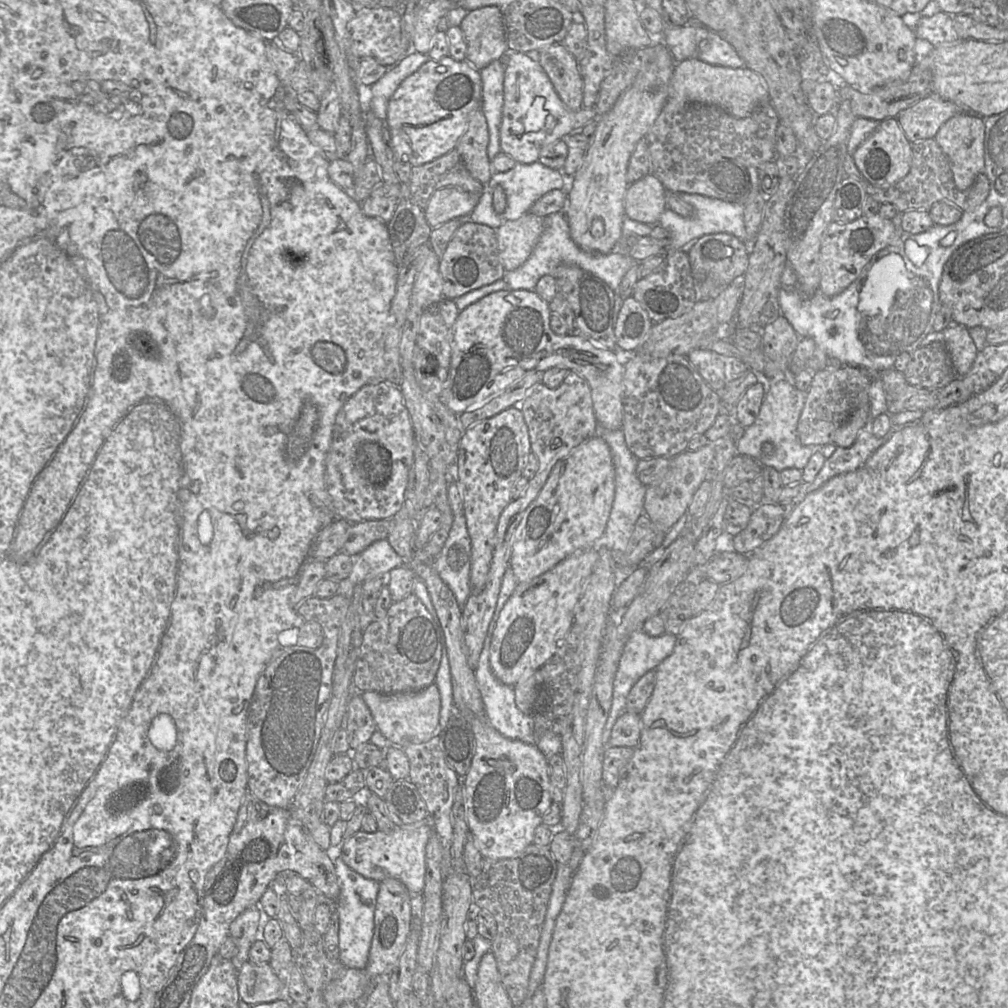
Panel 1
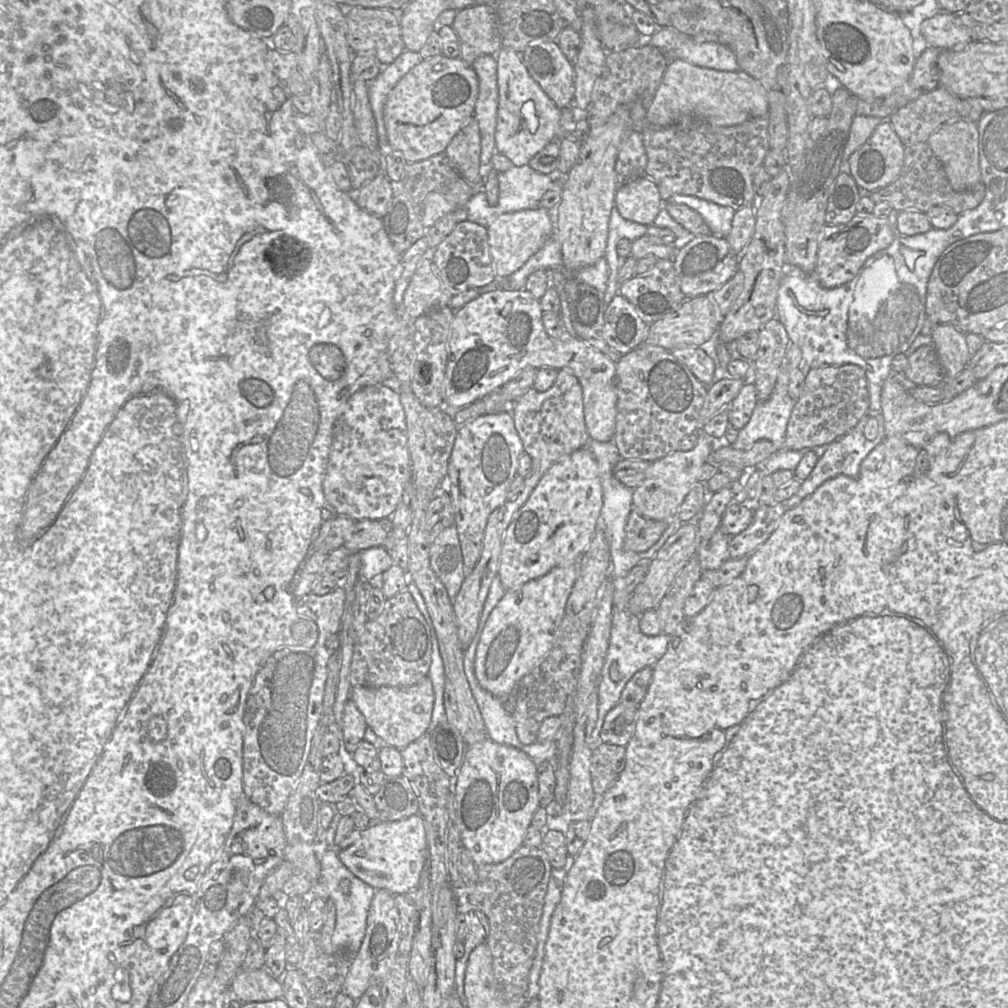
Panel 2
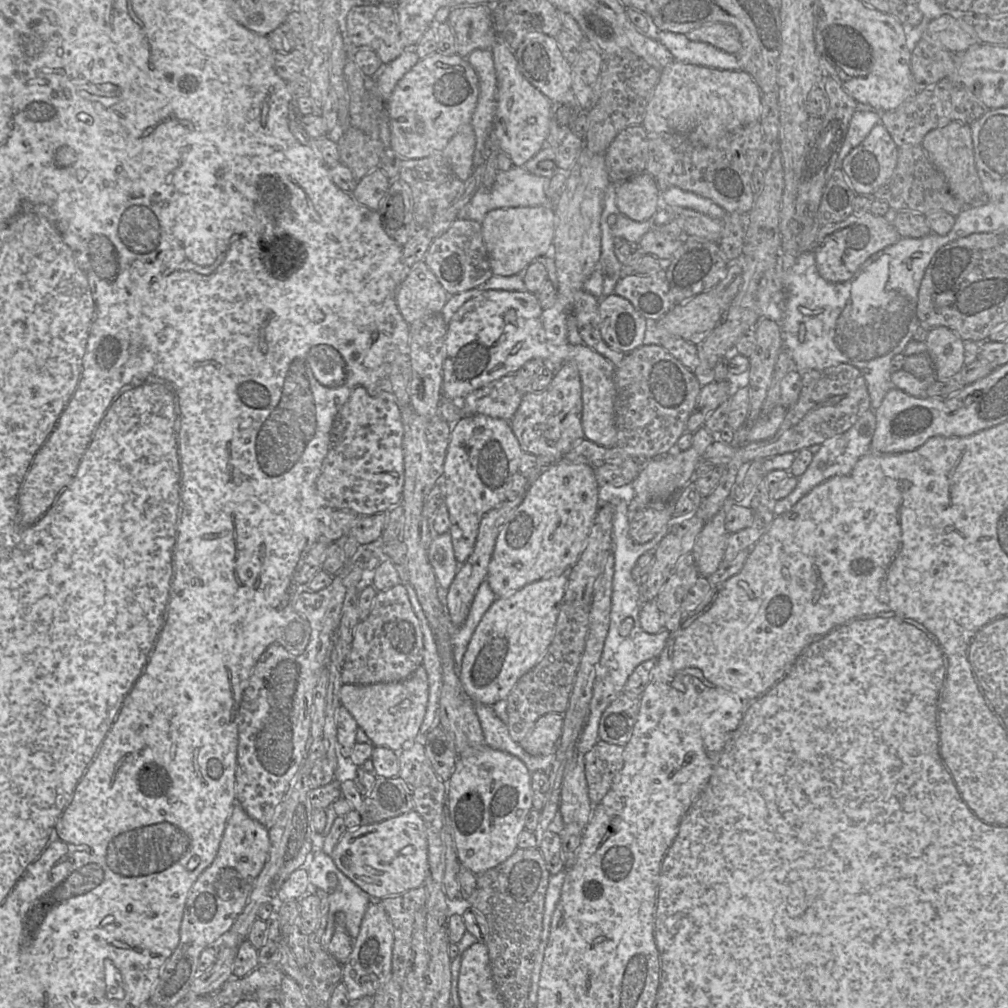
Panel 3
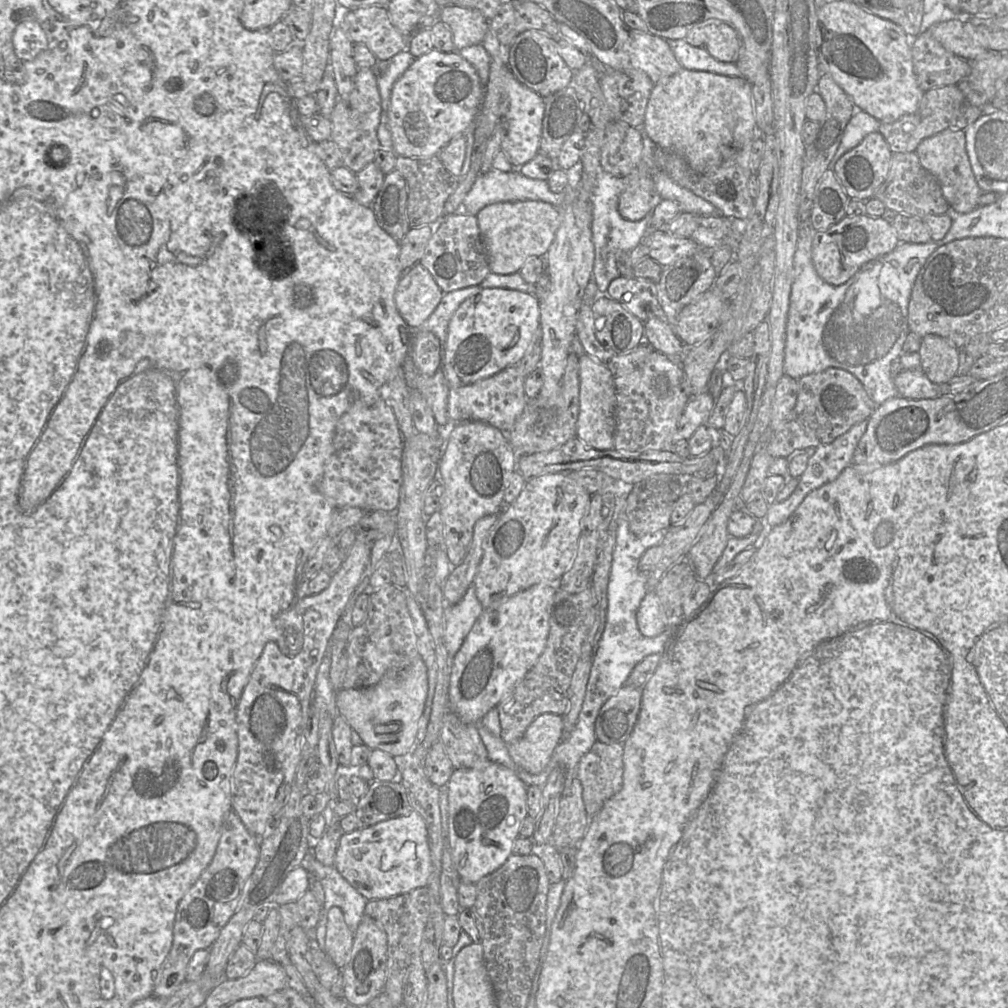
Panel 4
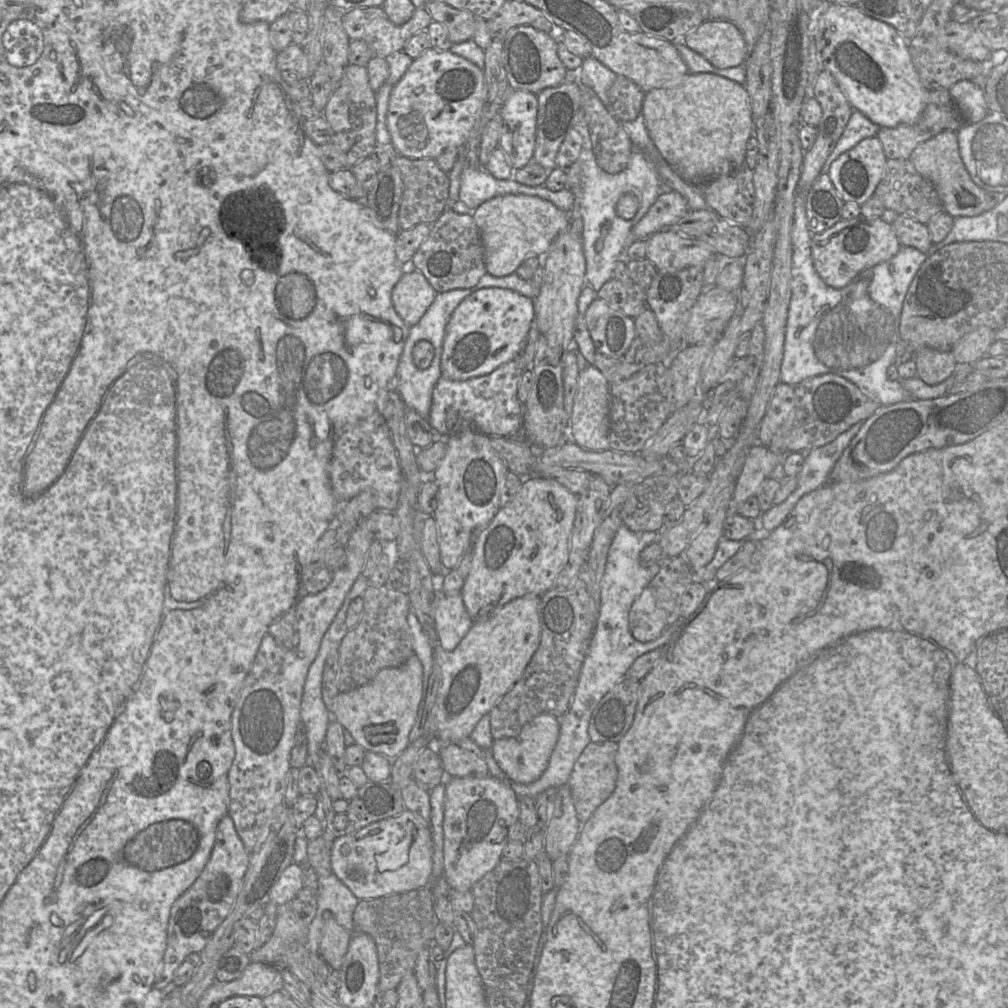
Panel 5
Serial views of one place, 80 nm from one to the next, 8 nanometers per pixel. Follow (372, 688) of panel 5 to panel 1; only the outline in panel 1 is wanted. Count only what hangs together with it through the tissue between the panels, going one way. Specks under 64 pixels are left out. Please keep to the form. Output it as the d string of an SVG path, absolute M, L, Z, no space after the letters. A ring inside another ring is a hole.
M435 683L414 692L383 694L374 691L360 692L369 707L377 730L380 731L392 745L405 747L411 743L430 740L440 728L439 716L441 709L440 692Z

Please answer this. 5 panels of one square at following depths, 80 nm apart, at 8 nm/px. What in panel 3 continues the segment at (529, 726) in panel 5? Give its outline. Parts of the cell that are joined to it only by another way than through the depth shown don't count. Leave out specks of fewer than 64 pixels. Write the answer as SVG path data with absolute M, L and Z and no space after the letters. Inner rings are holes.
M548 713L535 724L532 732L520 743L523 750L532 756L554 752L564 725L564 714Z

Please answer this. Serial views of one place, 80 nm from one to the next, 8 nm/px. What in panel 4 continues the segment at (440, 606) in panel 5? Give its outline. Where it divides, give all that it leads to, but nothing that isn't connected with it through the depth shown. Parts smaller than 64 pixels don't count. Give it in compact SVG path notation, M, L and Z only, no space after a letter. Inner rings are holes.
M471 586L463 599L444 609L444 645L452 659L485 609Z

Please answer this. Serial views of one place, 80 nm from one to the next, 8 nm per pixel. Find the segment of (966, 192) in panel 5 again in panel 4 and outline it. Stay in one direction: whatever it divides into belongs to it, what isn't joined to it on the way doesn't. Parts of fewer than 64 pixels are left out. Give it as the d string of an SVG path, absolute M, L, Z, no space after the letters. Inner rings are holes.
M948 128L923 139L915 150L921 165L939 181L952 214L974 210L979 206L979 197L982 193L973 174L965 144L964 130Z

